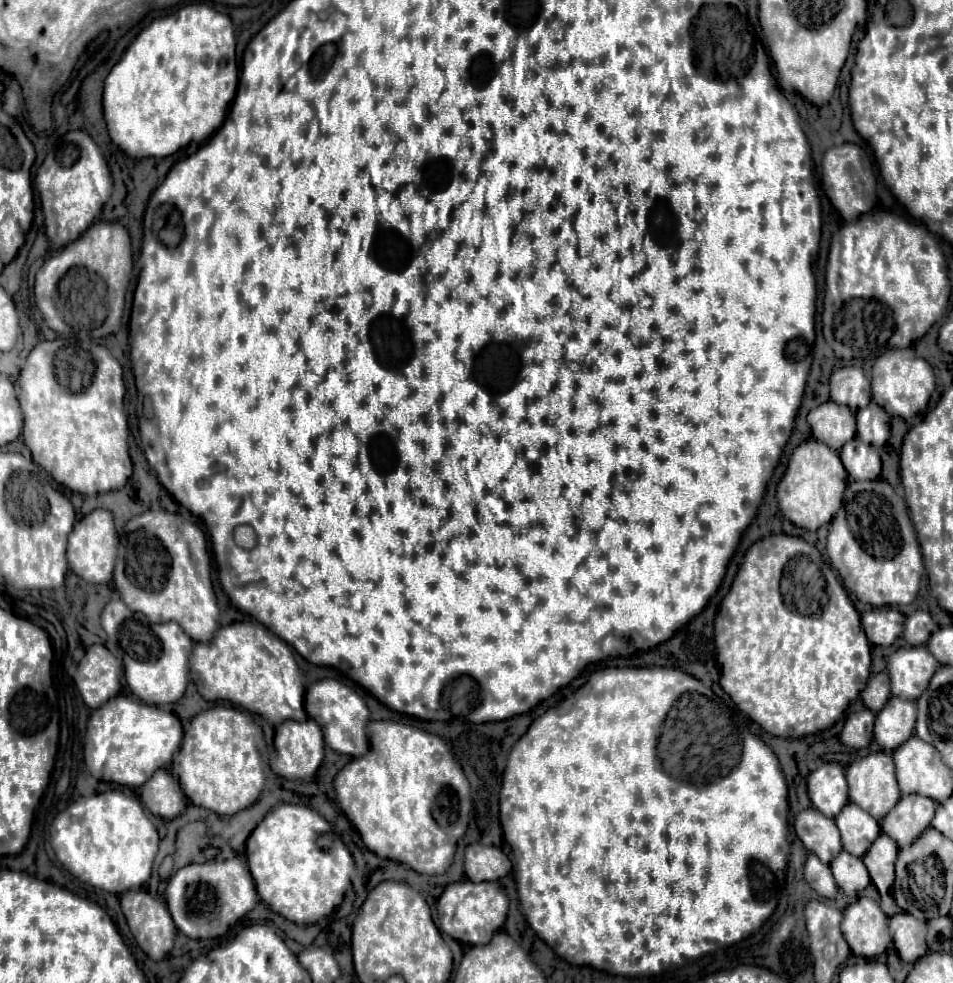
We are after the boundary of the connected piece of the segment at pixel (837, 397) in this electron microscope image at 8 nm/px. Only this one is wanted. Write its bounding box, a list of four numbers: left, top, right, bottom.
[829,367,871,411]

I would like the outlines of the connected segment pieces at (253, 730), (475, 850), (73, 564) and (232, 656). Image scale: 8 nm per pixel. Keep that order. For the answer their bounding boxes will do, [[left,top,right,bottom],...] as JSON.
[[171,705,272,815],[465,843,511,883],[67,509,117,583],[189,621,307,725]]

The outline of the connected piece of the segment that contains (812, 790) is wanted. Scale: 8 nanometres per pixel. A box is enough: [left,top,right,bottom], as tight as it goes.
[807,763,847,817]

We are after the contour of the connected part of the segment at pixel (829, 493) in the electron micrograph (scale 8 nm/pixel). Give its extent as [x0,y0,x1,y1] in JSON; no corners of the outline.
[777,439,847,531]

